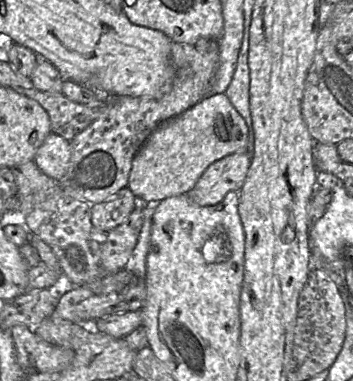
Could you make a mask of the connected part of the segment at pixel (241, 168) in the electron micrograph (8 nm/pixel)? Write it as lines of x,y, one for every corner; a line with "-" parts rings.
248,151
237,152
216,160
205,169
187,195
200,206
216,205
228,192
239,192
249,166

